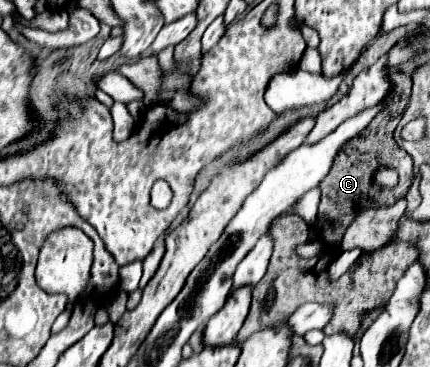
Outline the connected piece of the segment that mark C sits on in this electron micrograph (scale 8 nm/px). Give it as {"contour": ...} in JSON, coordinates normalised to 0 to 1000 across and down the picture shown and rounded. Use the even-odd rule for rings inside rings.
{"contour":[[[912,196],[912,240],[907,251],[898,256],[893,272],[902,272],[902,283],[893,283],[888,305],[879,316],[865,322],[865,332],[851,343],[847,360],[837,360],[828,376],[809,381],[791,414],[781,420],[777,431],[777,447],[767,458],[767,469],[758,474],[758,490],[749,490],[740,501],[744,523],[749,523],[749,540],[744,540],[744,567],[740,567],[740,583],[753,583],[758,605],[749,616],[751,651],[758,665],[788,668],[798,649],[805,621],[814,613],[814,605],[823,605],[837,561],[851,572],[851,567],[884,567],[884,561],[898,561],[898,556],[912,556],[921,550],[926,540],[935,540],[949,518],[949,507],[958,501],[963,490],[963,469],[958,469],[958,431],[944,420],[944,414],[926,414],[921,409],[921,387],[916,387],[916,371],[912,371],[912,349],[916,349],[916,332],[930,322],[930,311],[940,305],[944,294],[944,272],[953,262],[953,240],[958,240],[958,213],[953,202],[944,196]],[[879,452],[907,452],[907,458],[921,458],[930,469],[930,496],[921,512],[912,518],[884,518],[884,512],[870,512],[870,469]]]}

